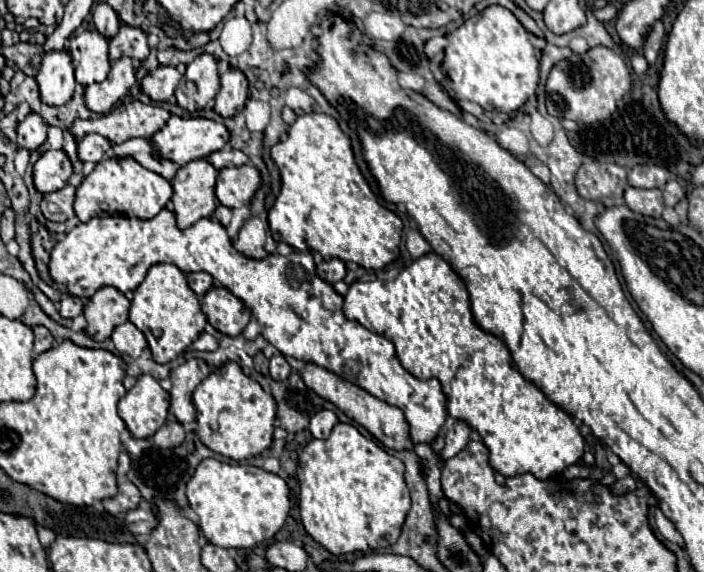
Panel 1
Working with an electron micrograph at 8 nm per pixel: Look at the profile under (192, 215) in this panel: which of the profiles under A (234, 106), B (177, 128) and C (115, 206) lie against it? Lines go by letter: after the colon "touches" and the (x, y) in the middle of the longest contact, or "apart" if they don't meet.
A: apart
B: touches (192, 160)
C: touches (172, 190)

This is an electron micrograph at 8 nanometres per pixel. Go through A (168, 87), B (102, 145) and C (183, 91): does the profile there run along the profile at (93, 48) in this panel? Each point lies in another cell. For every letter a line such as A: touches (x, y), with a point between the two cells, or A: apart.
A: apart
B: apart
C: apart

